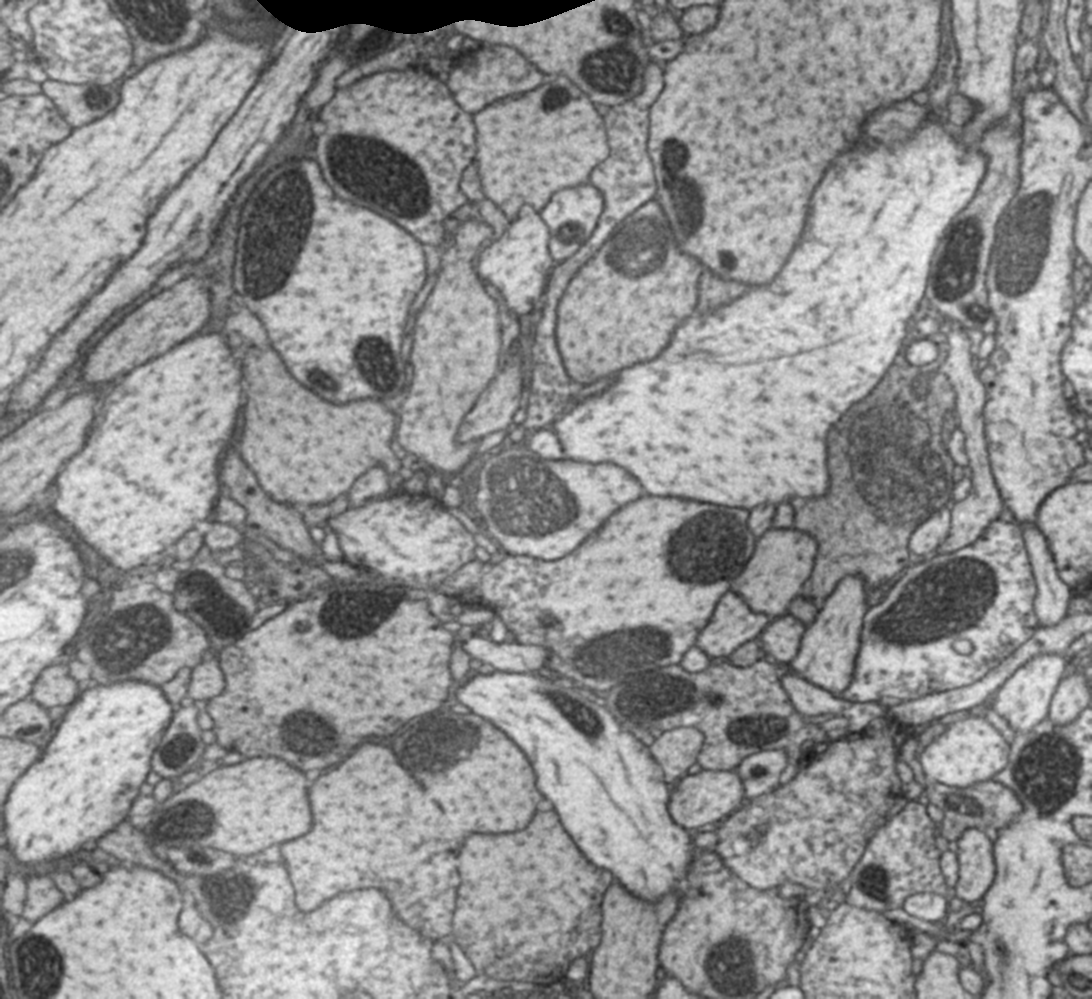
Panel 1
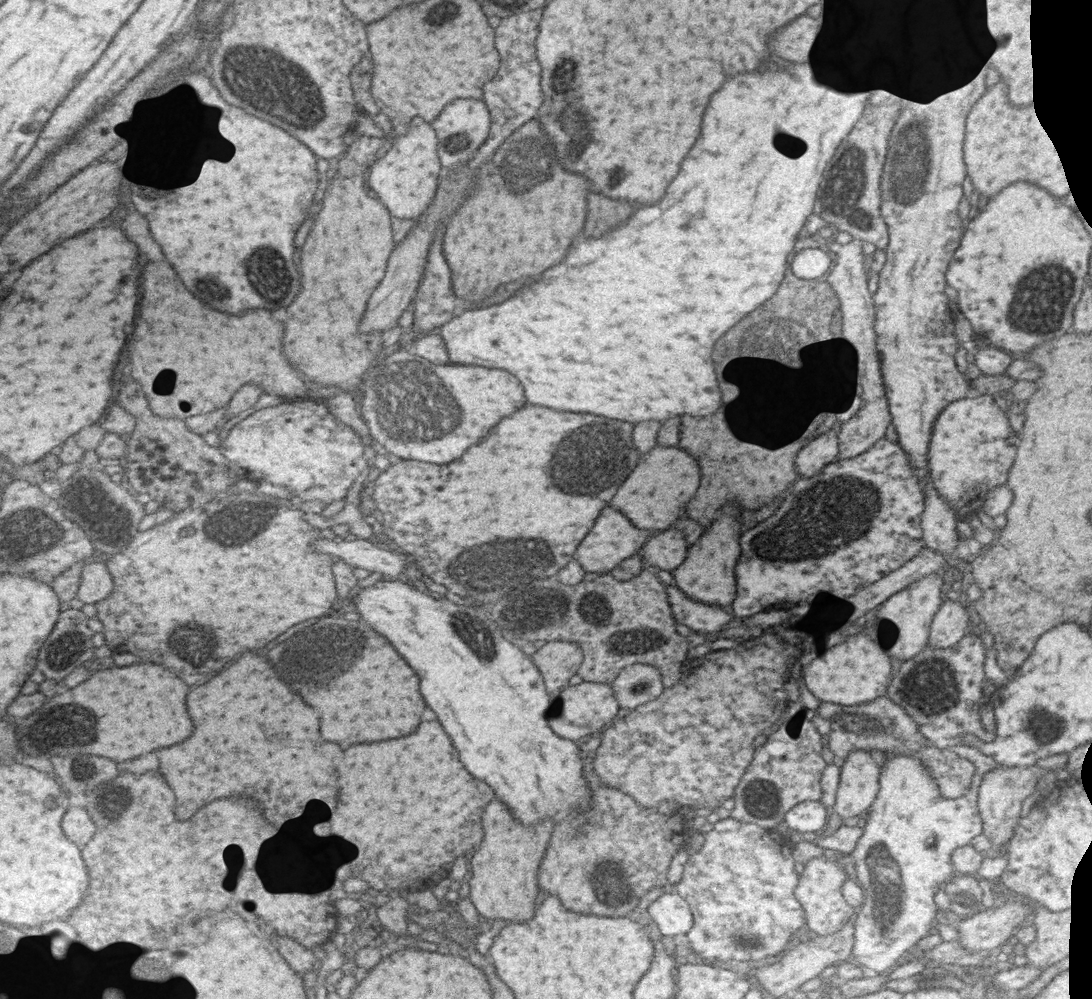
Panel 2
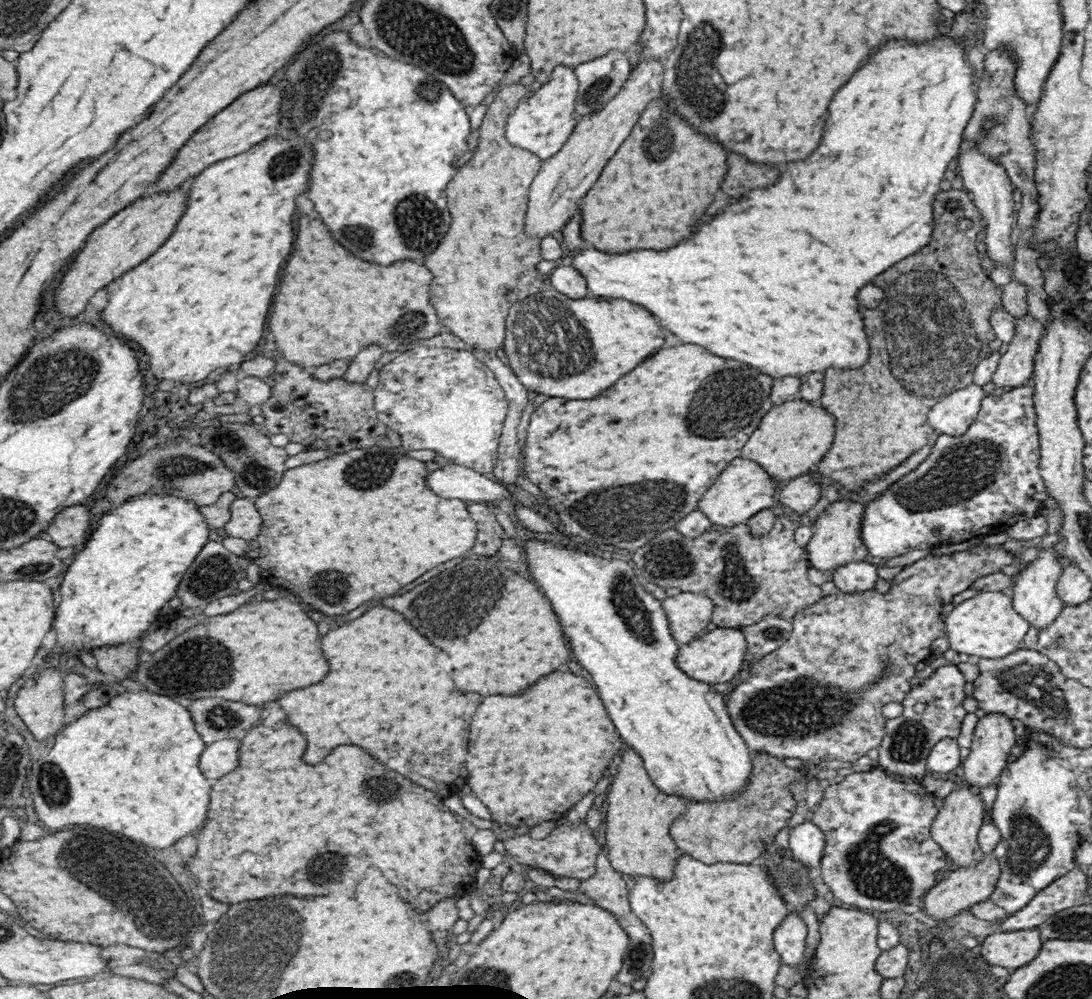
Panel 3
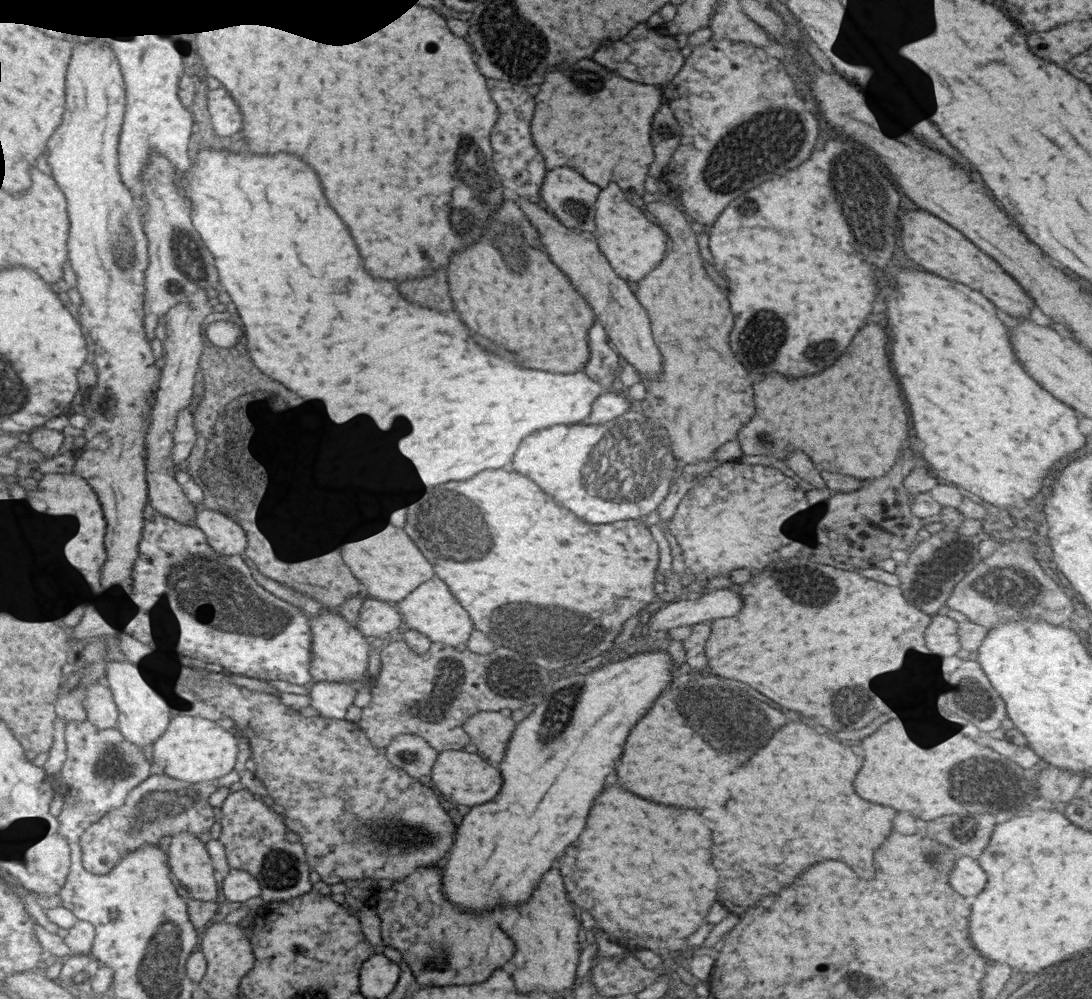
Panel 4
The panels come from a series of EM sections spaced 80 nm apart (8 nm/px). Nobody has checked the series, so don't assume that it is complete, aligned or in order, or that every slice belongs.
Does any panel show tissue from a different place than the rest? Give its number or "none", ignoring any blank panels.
none

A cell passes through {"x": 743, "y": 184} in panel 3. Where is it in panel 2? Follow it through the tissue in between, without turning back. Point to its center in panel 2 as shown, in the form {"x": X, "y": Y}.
{"x": 603, "y": 214}

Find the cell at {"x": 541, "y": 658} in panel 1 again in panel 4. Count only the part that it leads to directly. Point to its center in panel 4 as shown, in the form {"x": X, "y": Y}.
{"x": 723, "y": 603}

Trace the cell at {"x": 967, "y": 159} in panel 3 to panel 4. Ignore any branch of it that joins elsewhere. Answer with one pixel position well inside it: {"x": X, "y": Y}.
{"x": 183, "y": 347}

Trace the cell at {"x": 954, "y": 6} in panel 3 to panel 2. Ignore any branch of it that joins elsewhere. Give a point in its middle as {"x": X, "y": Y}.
{"x": 796, "y": 42}

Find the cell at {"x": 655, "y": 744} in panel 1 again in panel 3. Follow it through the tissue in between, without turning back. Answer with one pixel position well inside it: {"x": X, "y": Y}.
{"x": 688, "y": 613}

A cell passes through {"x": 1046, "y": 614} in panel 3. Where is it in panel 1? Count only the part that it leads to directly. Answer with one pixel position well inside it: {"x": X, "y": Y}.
{"x": 1024, "y": 699}

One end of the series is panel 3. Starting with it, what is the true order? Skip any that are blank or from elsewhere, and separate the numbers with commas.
3, 4, 2, 1

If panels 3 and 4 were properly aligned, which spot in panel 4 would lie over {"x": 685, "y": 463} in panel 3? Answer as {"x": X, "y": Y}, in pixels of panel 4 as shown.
{"x": 493, "y": 587}

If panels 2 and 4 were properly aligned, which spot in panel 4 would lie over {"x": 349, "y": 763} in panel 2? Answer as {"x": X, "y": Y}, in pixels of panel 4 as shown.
{"x": 697, "y": 823}

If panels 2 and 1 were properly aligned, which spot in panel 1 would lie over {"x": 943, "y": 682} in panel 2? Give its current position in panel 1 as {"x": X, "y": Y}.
{"x": 1062, "y": 769}

